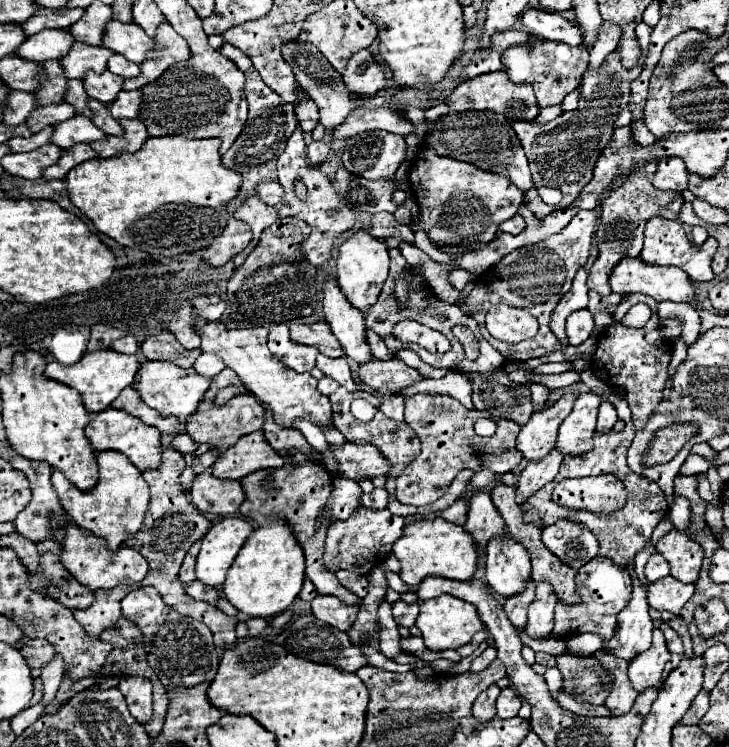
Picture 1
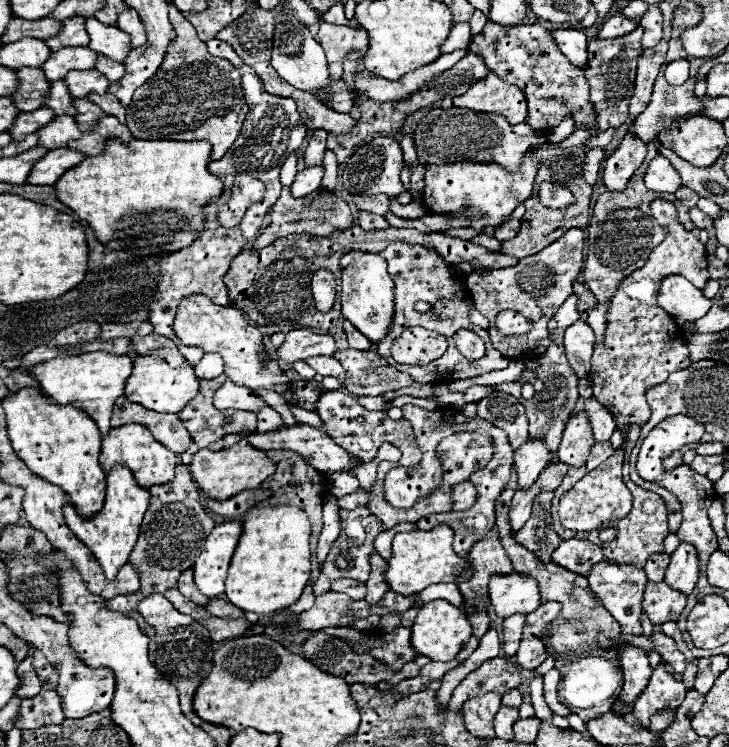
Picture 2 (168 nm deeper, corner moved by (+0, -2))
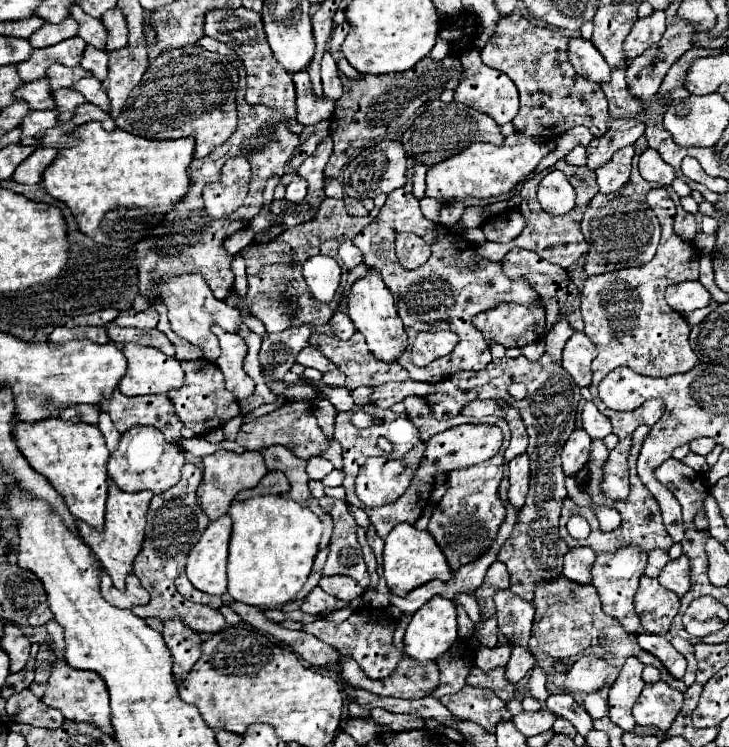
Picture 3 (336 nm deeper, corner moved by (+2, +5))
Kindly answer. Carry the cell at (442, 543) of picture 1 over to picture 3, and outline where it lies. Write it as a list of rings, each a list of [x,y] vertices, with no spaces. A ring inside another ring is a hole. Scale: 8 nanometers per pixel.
[[[400,523],[396,525],[390,535],[386,537],[384,545],[384,579],[388,583],[390,593],[404,597],[408,591],[432,581],[432,579],[442,579],[448,581],[454,577],[454,571],[450,569],[442,549],[436,545],[434,537],[428,531],[420,531],[410,523]]]

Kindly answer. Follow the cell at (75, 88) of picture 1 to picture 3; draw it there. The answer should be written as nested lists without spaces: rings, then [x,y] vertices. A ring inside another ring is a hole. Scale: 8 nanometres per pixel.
[[[48,77],[26,83],[20,89],[16,89],[14,93],[18,99],[24,99],[32,109],[56,109]]]

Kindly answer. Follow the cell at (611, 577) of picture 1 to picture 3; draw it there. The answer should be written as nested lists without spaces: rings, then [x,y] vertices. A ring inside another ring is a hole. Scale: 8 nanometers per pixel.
[[[626,547],[626,549],[618,549],[618,553],[600,553],[592,565],[592,585],[598,589],[600,593],[600,601],[602,601],[602,609],[606,609],[608,615],[616,617],[624,631],[628,633],[636,633],[642,625],[640,625],[640,617],[634,609],[634,593],[638,589],[638,579],[644,573],[646,567],[646,553],[642,553],[642,549],[634,549],[634,547]]]

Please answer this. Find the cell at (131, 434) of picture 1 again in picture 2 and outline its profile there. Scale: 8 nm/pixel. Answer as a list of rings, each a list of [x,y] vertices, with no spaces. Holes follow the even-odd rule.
[[[126,424],[122,428],[112,428],[104,438],[102,438],[102,452],[100,452],[100,464],[104,472],[110,472],[112,466],[128,466],[134,474],[134,480],[142,488],[152,488],[160,484],[168,484],[174,478],[174,468],[178,464],[176,454],[164,448],[148,428],[140,424]]]

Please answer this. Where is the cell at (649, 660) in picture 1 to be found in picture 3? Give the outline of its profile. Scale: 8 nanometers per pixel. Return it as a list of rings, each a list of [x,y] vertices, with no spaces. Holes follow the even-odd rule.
[[[664,681],[650,683],[642,689],[632,713],[638,725],[656,727],[656,729],[668,729],[670,721],[678,715],[678,709],[682,709],[682,691],[672,689]]]

